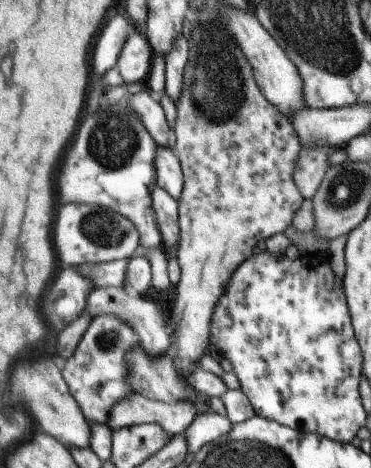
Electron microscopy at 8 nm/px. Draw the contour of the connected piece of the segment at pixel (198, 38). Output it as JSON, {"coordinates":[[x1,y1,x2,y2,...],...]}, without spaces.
{"coordinates":[[195,24,194,27,190,63,177,105,179,117,175,126,176,150,184,168,186,185,180,198,182,237,178,259,182,276,170,319,174,336,172,348,177,350,173,358,183,379,195,374,203,356,213,351,212,326,216,308,233,277,247,259,256,255,255,250,263,238,287,230,304,197,294,176,301,146,294,126,277,107,269,104,256,79,254,66,224,25]]}

